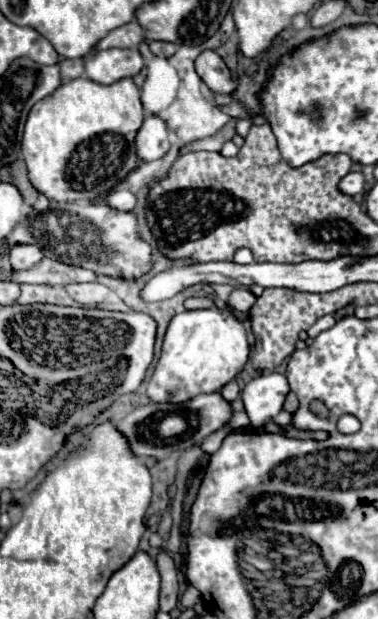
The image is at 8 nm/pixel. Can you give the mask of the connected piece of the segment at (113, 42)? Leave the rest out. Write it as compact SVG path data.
M129 22L123 24L115 30L111 30L97 46L99 50L107 50L107 48L137 48L141 42L145 40L143 36L143 28L139 28L139 22Z

